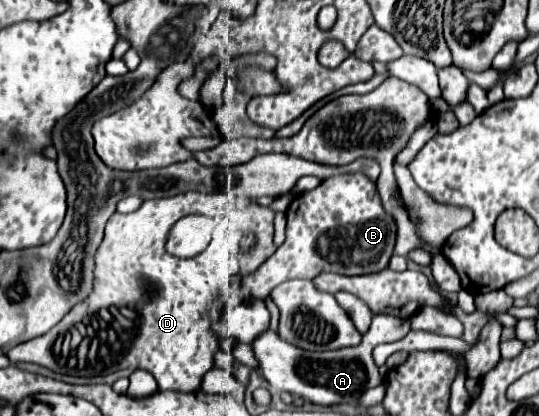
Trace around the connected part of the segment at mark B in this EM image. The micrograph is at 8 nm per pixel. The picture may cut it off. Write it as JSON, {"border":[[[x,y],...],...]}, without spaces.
{"border":[[[342,174],[324,180],[312,192],[296,196],[286,210],[288,226],[284,244],[250,276],[242,280],[242,292],[250,298],[266,298],[270,290],[292,278],[308,278],[322,272],[346,276],[372,274],[388,266],[394,252],[396,226],[380,204],[376,184],[364,174]]]}

